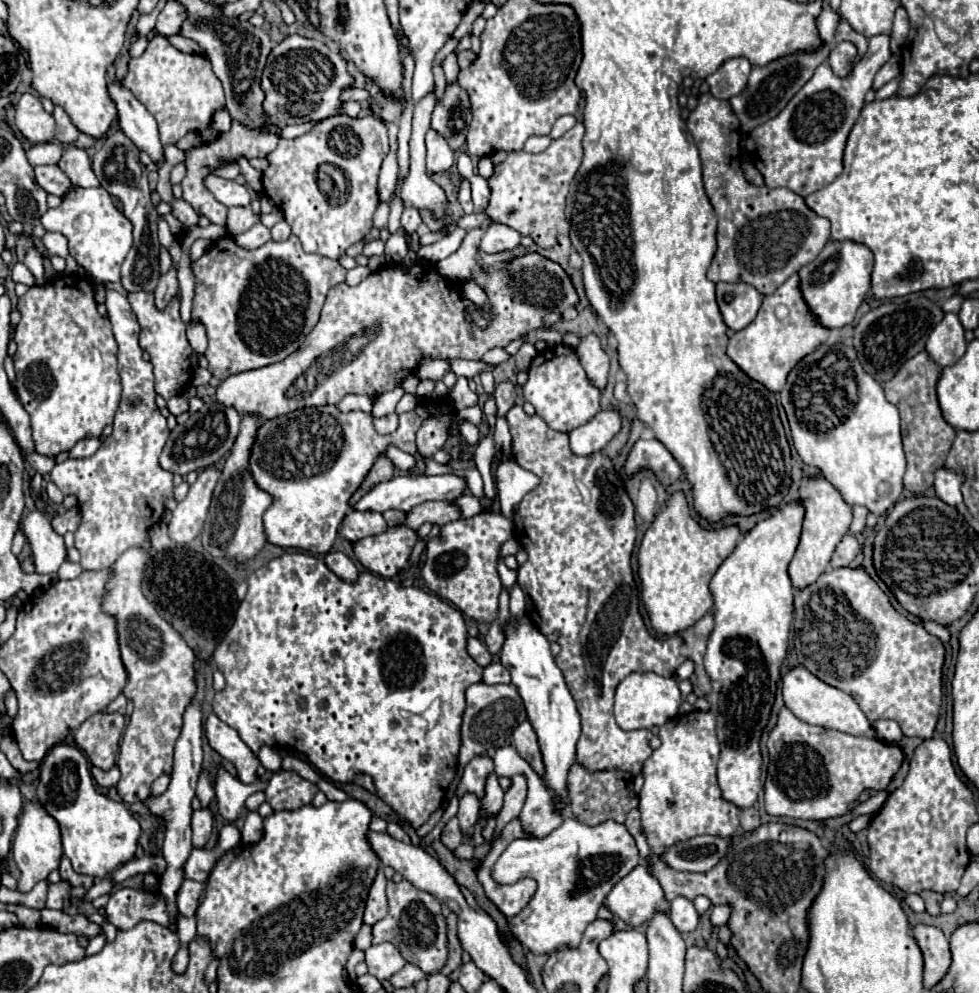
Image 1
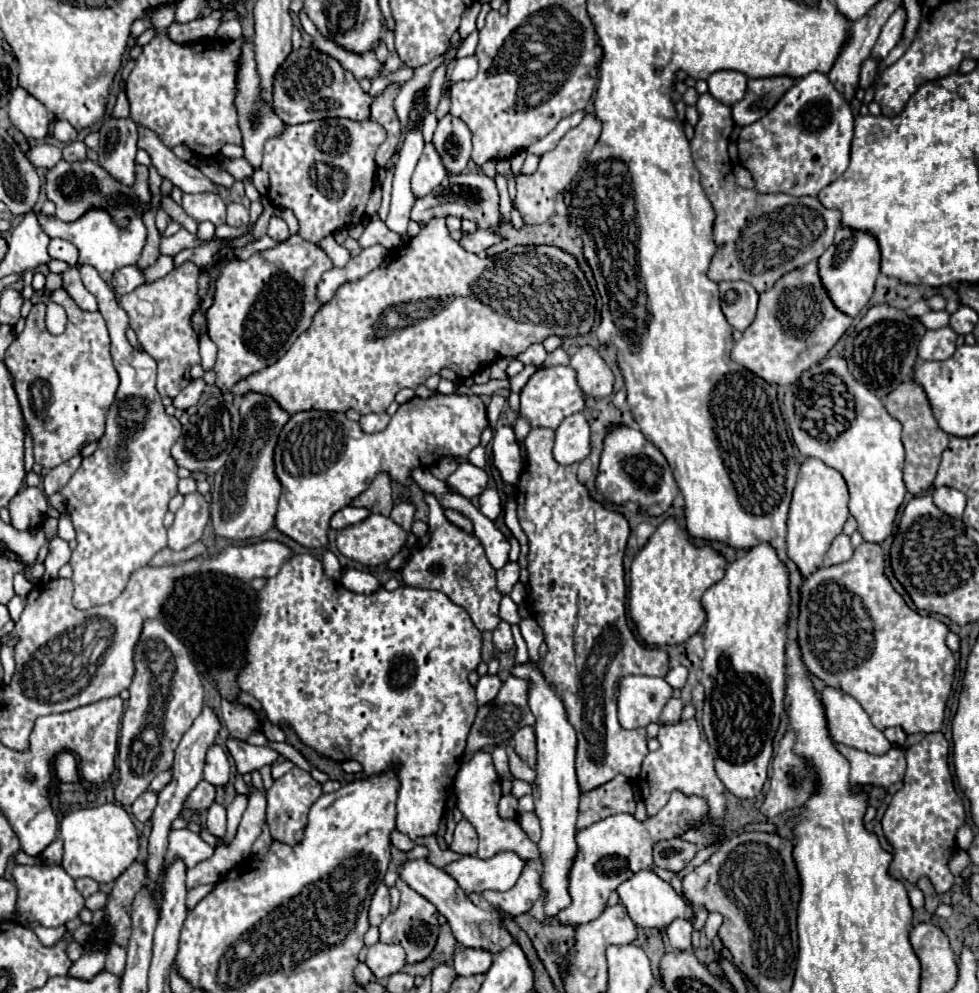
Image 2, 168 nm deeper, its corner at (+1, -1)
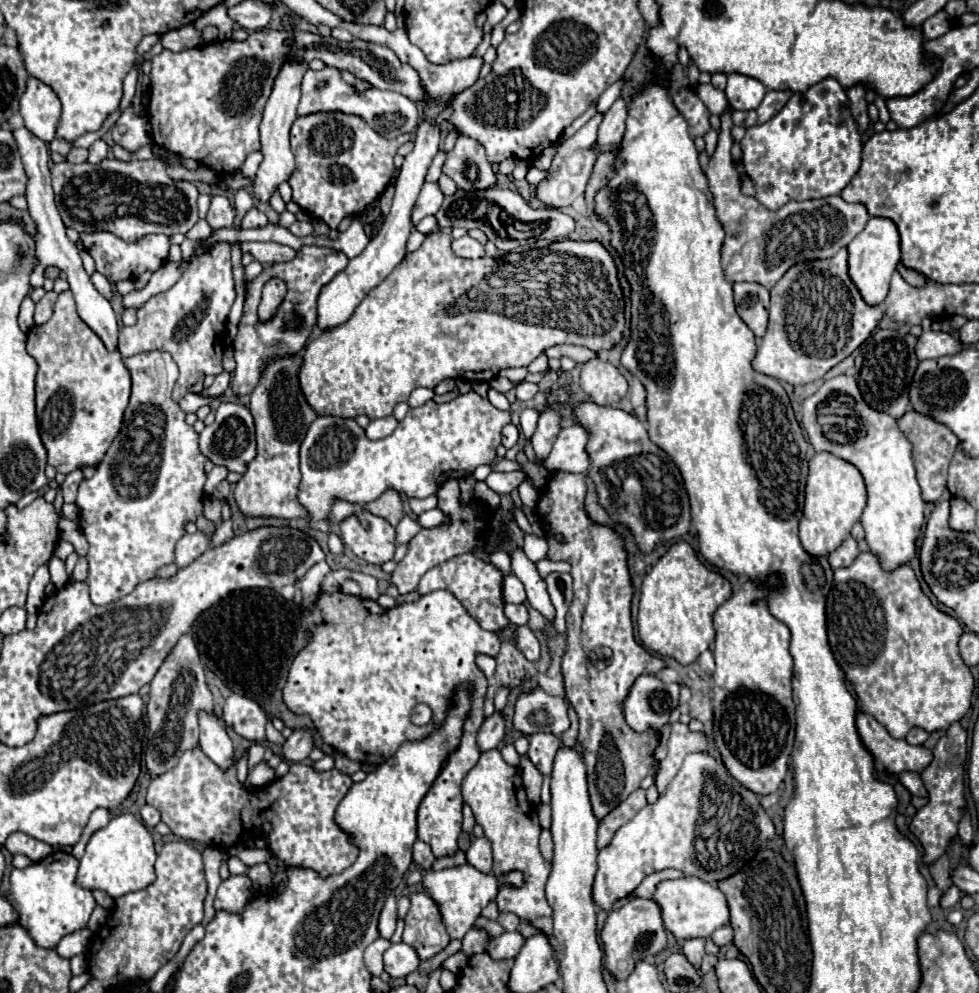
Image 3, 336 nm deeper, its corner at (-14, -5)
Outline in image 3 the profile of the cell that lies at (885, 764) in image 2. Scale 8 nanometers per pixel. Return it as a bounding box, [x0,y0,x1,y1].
[895,772,927,796]

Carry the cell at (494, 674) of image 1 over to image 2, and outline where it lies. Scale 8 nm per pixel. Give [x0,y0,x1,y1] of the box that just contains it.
[476,674,502,706]

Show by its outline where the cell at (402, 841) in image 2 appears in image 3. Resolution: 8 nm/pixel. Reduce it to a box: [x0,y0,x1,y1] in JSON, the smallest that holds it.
[413,840,435,870]

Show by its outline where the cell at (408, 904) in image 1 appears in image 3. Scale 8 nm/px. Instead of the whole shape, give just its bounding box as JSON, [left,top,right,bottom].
[403,890,449,960]

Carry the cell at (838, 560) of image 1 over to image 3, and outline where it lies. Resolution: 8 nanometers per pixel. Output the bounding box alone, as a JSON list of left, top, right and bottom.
[829,536,861,570]

